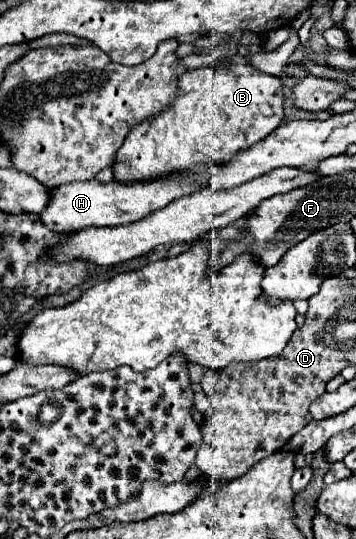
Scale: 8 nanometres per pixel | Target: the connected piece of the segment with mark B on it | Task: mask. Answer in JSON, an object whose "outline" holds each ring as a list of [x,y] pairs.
{"outline":[[[239,54],[227,56],[219,66],[209,64],[209,66],[185,70],[185,74],[179,76],[177,88],[179,90],[171,106],[143,120],[127,134],[113,164],[117,182],[149,180],[155,176],[165,176],[169,172],[193,168],[199,162],[207,162],[209,166],[215,166],[217,162],[229,162],[239,150],[259,142],[259,136],[271,134],[273,128],[277,128],[283,122],[283,104],[285,104],[283,80],[279,76],[271,76],[255,70],[247,62],[247,56],[239,56]]]}

